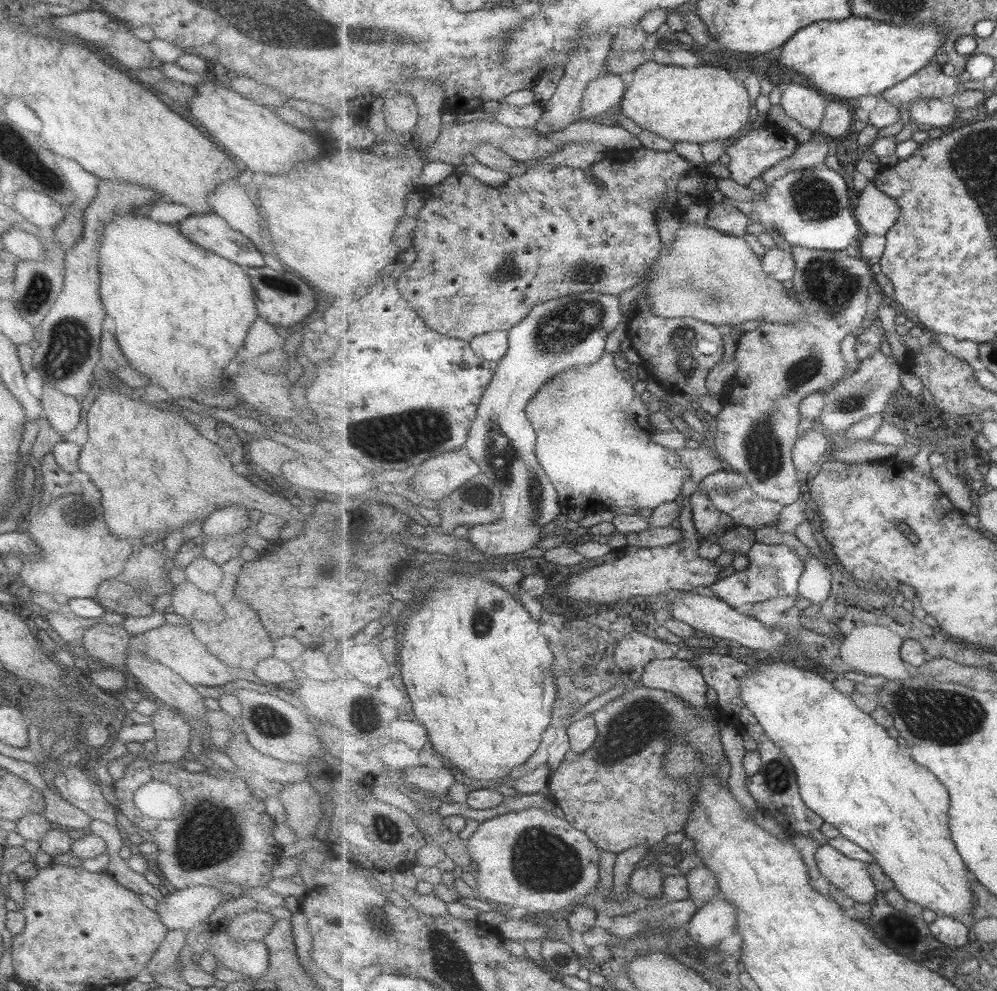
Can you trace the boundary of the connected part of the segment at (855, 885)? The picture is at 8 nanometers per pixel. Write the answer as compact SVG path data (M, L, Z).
M828 843L818 848L815 861L830 884L839 887L857 902L873 902L877 888L871 880L868 863L853 860Z

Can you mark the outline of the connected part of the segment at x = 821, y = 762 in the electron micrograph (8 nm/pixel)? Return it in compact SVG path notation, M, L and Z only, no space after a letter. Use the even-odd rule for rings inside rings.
M765 657L763 666L757 668L752 667L752 674L748 674L742 681L741 698L745 702L745 706L755 714L759 722L764 726L766 733L771 740L783 749L787 758L794 764L795 772L798 774L800 784L800 793L802 799L807 806L814 810L819 816L823 817L826 823L832 824L841 831L844 838L849 839L851 843L855 843L872 854L879 866L883 868L885 874L894 883L894 890L911 902L920 904L923 908L933 910L939 917L949 916L961 920L965 923L972 923L972 912L976 907L977 897L975 891L971 888L971 882L967 880L968 866L963 860L962 854L959 854L957 844L953 839L952 830L949 830L949 818L951 808L950 790L929 770L926 766L909 758L911 754L899 749L899 744L895 738L891 738L887 733L886 727L882 723L877 722L870 713L862 712L850 696L841 694L839 690L835 690L831 684L831 676L818 676L813 671L805 671L797 664L793 664L789 659ZM765 662L775 662L773 666L765 666Z

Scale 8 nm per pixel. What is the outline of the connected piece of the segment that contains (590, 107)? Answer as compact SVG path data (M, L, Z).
M606 74L592 81L585 90L579 120L594 120L610 115L622 103L628 90L628 79L625 76Z

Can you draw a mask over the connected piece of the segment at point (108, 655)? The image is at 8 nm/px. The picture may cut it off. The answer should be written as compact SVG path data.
M95 623L83 631L82 644L85 654L91 656L99 666L115 668L126 661L126 646L131 636L120 626Z

